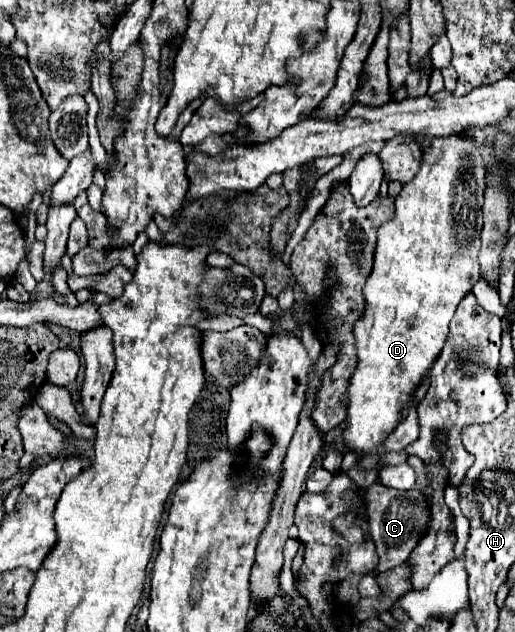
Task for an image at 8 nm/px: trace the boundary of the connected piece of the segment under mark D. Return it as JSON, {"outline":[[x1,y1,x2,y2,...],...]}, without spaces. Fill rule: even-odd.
{"outline":[[449,136,449,140,433,138,423,150,423,160,417,176,403,184,395,198,395,216,377,230,377,246,373,254,373,270,363,288,367,308,357,320,353,332,357,340,359,364,349,380,347,444,357,452,377,452,383,440,397,428,411,394,421,382,425,370,433,364,449,334,449,322,457,304,479,280,479,232,481,206,485,190,485,164,475,146,473,136]]}

